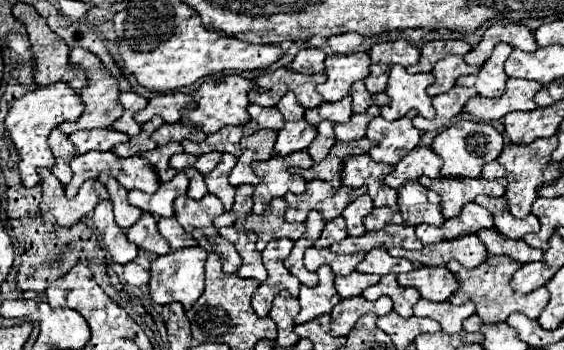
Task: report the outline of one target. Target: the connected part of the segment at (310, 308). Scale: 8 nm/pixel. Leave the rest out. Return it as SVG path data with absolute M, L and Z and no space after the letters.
M322 265L318 271L318 285L308 289L308 287L300 287L300 313L294 317L294 323L306 323L318 315L330 313L332 307L340 301L340 295L336 295L334 289L334 273L328 265Z

